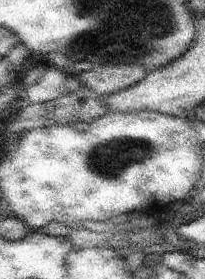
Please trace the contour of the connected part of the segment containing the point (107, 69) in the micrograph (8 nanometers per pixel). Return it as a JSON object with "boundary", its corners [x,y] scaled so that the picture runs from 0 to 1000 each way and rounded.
{"boundary":[[[468,229],[439,254],[395,265],[366,262],[395,301],[468,326],[478,344],[522,344],[580,333],[620,315],[654,312],[727,269],[712,240],[629,229]]]}

